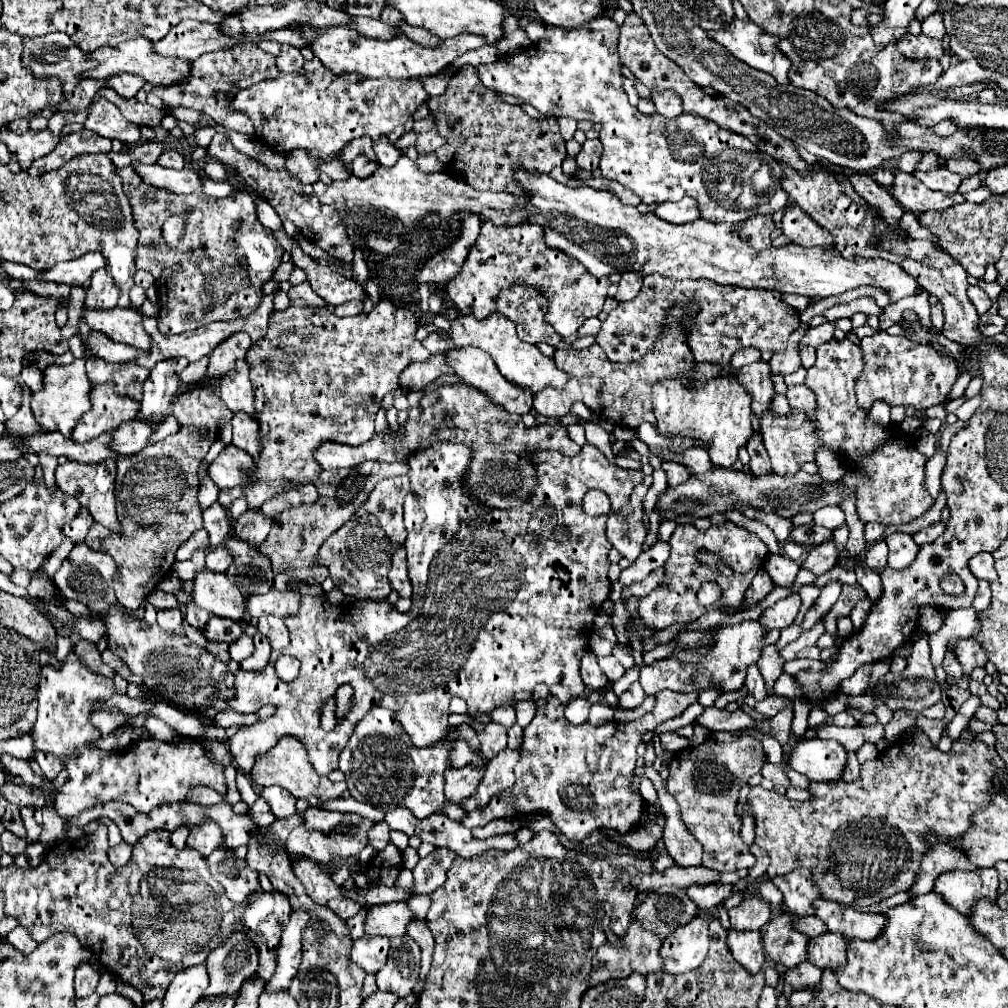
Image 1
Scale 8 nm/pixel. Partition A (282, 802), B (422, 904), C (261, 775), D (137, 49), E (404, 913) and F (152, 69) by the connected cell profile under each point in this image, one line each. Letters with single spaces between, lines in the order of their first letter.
A
B
C
D F
E

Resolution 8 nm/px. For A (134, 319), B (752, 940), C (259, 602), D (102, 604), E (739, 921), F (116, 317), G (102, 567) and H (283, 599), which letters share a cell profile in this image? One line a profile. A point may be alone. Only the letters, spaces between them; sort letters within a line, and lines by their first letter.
A F
B
C H
D G
E

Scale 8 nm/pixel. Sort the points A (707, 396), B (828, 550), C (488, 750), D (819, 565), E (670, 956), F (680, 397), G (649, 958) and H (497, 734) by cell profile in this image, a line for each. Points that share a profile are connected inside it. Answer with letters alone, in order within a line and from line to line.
A F
B D
C H
E
G

